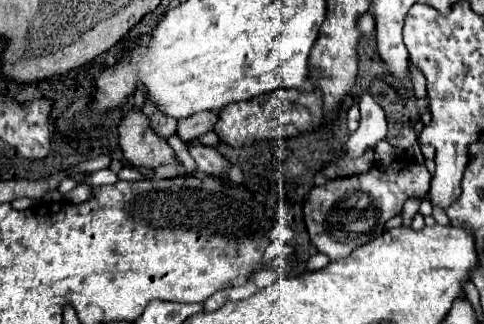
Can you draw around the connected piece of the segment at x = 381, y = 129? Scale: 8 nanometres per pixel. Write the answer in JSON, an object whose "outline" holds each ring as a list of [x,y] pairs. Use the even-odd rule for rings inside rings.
{"outline":[[[364,92],[358,100],[360,106],[360,126],[356,132],[350,134],[348,142],[346,142],[346,154],[350,154],[350,158],[358,158],[358,154],[362,154],[362,150],[374,148],[380,140],[386,138],[386,118],[382,108],[374,102],[374,98],[370,96],[370,92]]]}

